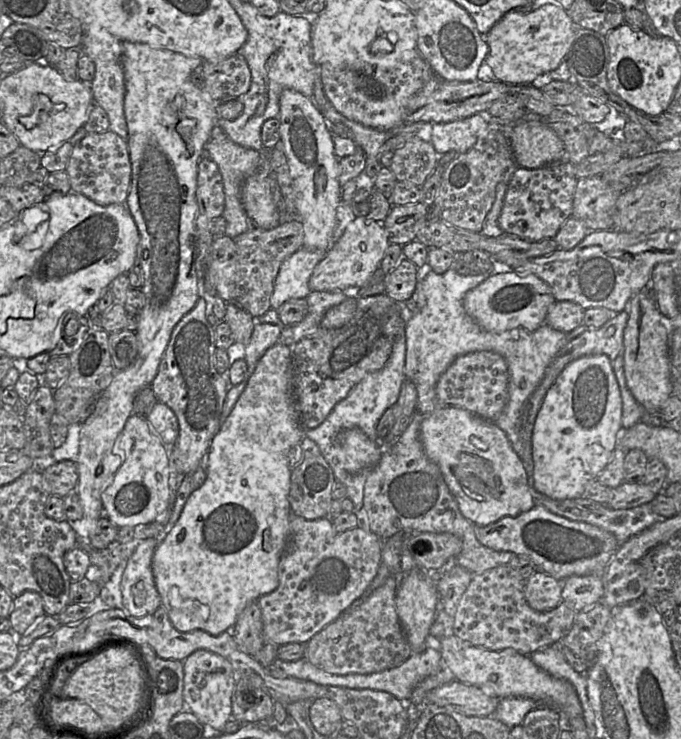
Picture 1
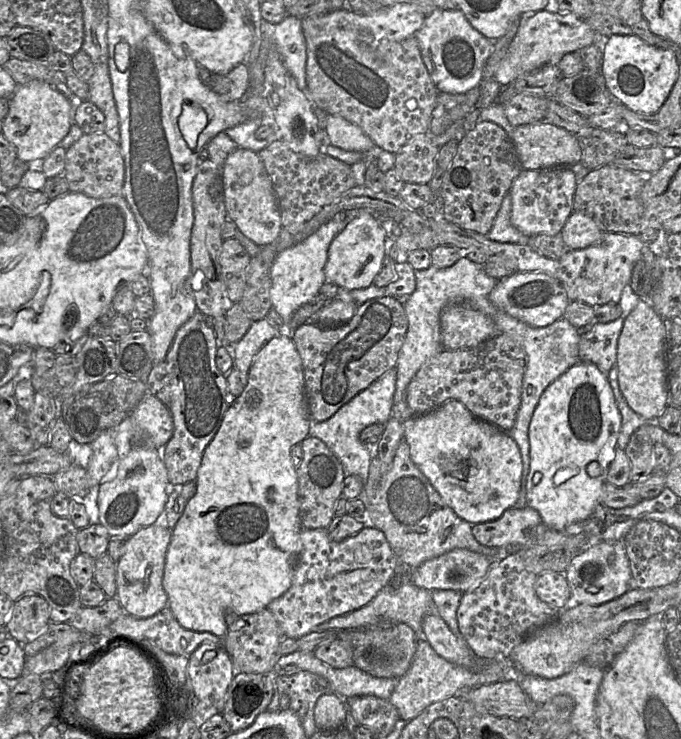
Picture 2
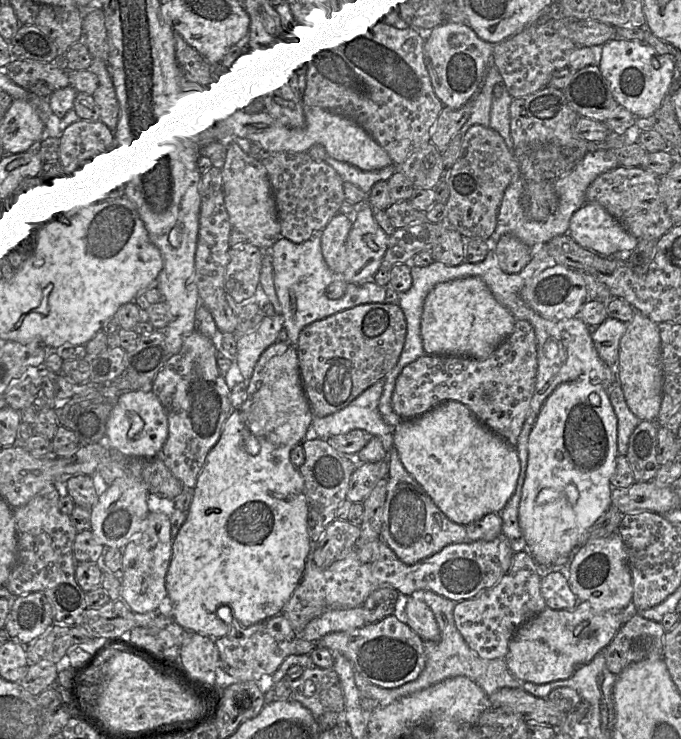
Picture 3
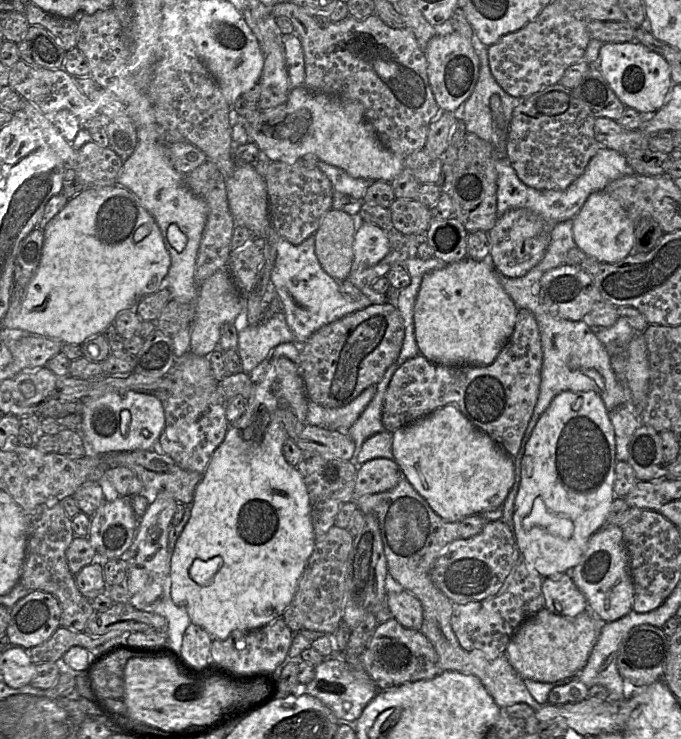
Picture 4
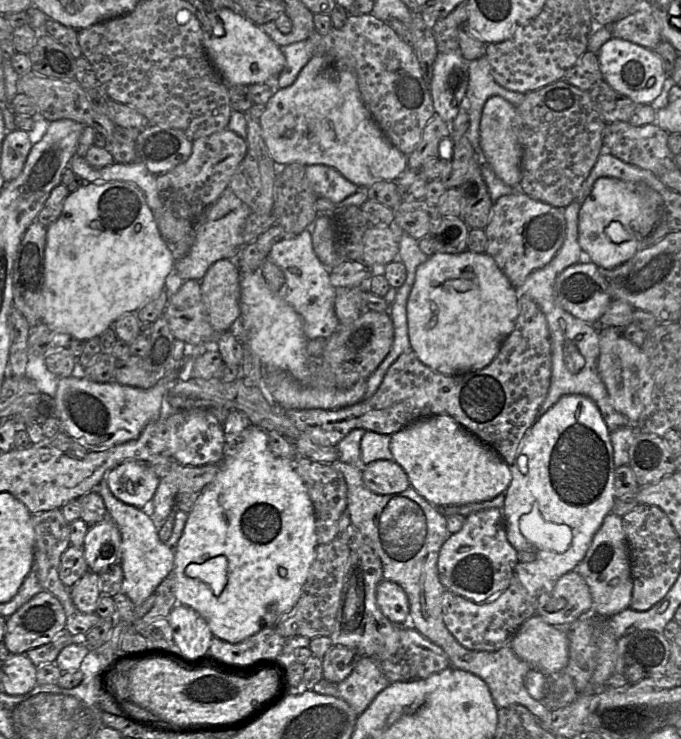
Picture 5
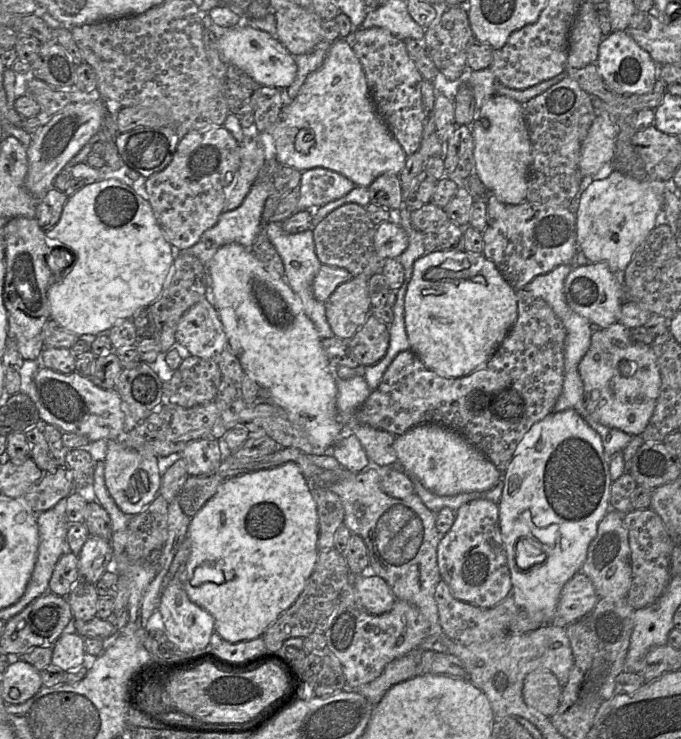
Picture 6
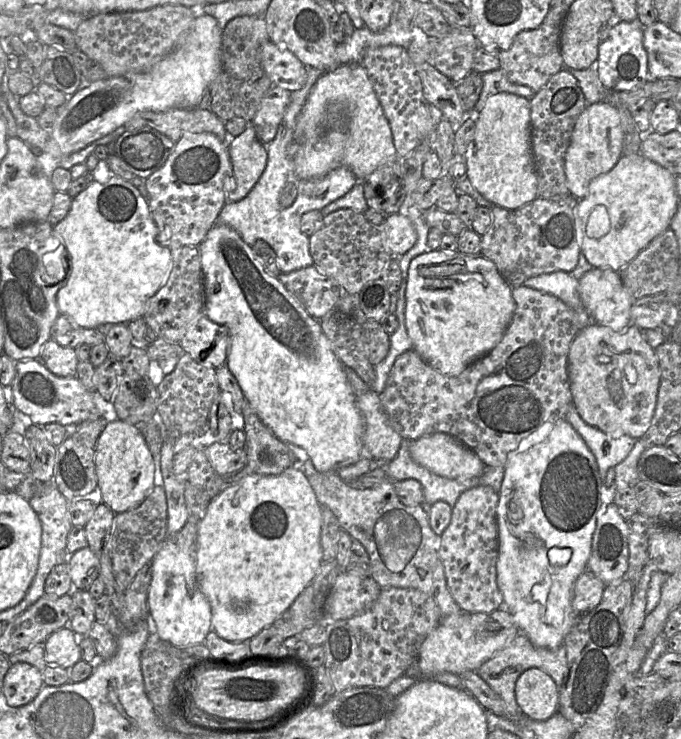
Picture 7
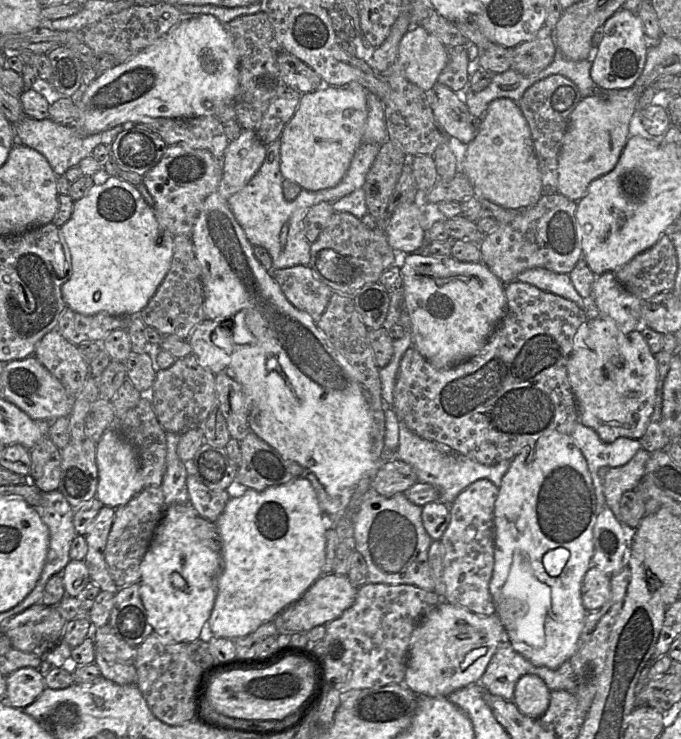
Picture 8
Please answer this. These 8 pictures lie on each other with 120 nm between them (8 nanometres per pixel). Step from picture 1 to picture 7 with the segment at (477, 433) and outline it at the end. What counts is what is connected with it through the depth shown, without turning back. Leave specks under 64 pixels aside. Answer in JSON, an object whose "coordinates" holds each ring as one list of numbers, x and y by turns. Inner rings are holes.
{"coordinates":[[432,433,409,443,412,459,442,477,466,480,483,474,485,465,479,457,454,437]]}

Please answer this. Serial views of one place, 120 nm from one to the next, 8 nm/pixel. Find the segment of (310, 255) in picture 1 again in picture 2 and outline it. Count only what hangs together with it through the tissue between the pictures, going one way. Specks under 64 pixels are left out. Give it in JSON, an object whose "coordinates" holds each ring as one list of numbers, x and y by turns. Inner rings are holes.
{"coordinates":[[357,212,337,213,305,240,281,251,275,258,271,268,270,297,272,307,279,313,284,325,289,325,293,314,320,293,320,288,326,282,324,268,330,244,334,237,356,217]]}

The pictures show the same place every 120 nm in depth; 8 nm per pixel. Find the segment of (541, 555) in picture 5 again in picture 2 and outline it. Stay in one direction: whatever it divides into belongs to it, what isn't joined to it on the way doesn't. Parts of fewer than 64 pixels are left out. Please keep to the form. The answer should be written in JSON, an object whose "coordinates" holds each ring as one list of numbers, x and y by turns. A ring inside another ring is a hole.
{"coordinates":[[579,362,569,368,558,379,556,379,542,394,539,404,534,412,530,427,529,427,529,442,530,442,530,471,527,477,527,506,536,510,541,516,543,522,550,528,557,531,566,531,570,525,583,522,591,516,596,506,601,502,603,486,606,483,606,476,609,467,616,455,617,440,621,429,622,417,617,407,616,400,610,386,607,373,600,370,595,364,590,362],[591,462,597,462,601,467,601,474,598,477,590,477,587,473,587,466],[566,467,574,467,579,469,579,473,561,485,555,485,554,476,556,473]]}

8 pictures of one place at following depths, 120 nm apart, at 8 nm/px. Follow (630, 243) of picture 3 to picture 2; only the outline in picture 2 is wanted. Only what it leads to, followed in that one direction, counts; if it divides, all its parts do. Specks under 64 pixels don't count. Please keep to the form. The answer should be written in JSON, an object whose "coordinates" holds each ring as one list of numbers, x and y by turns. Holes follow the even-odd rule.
{"coordinates":[[573,211,561,236,571,250,584,249,601,242,604,232,595,220,584,213]]}

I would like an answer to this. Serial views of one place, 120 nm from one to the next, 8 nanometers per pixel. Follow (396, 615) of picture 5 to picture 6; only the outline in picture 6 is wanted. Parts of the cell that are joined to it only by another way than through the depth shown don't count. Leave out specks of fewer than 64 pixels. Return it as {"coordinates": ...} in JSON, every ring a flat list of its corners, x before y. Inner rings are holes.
{"coordinates":[[376,575,354,576,353,587,360,604,373,615,381,615,390,611,396,600,387,582]]}

